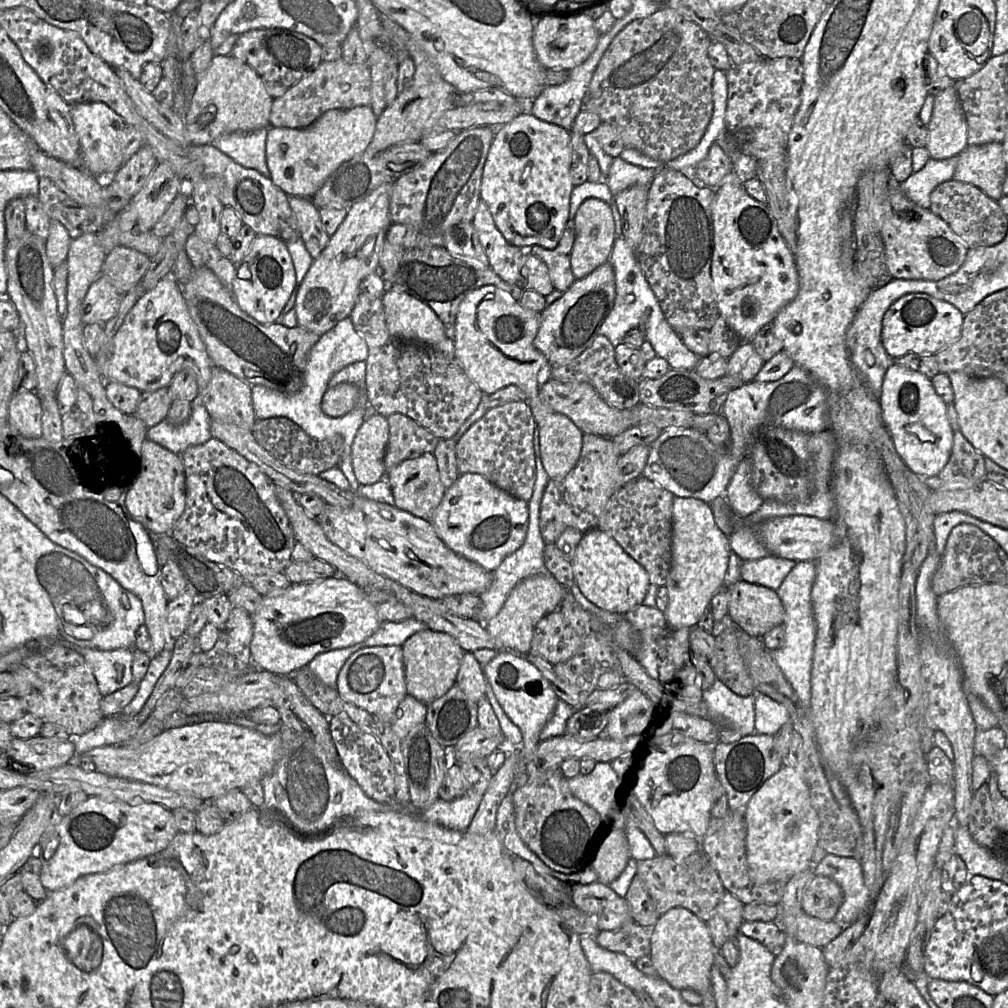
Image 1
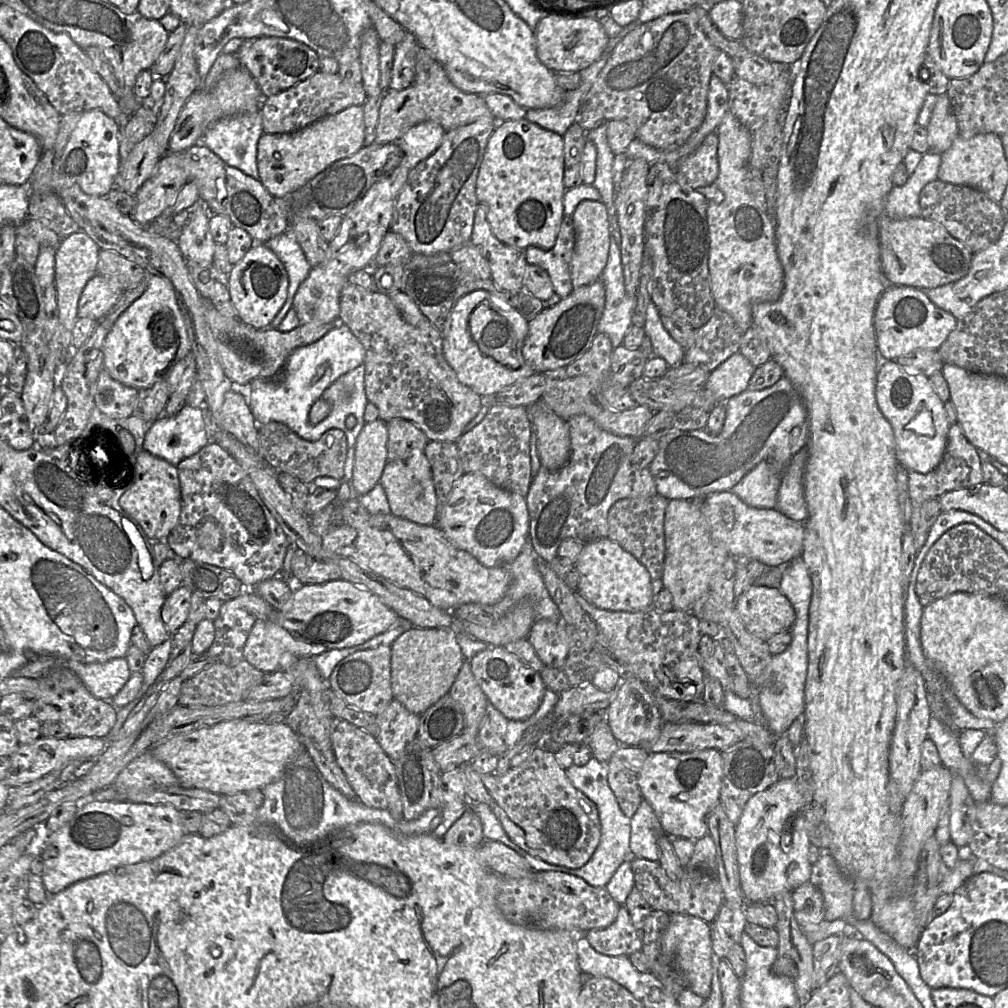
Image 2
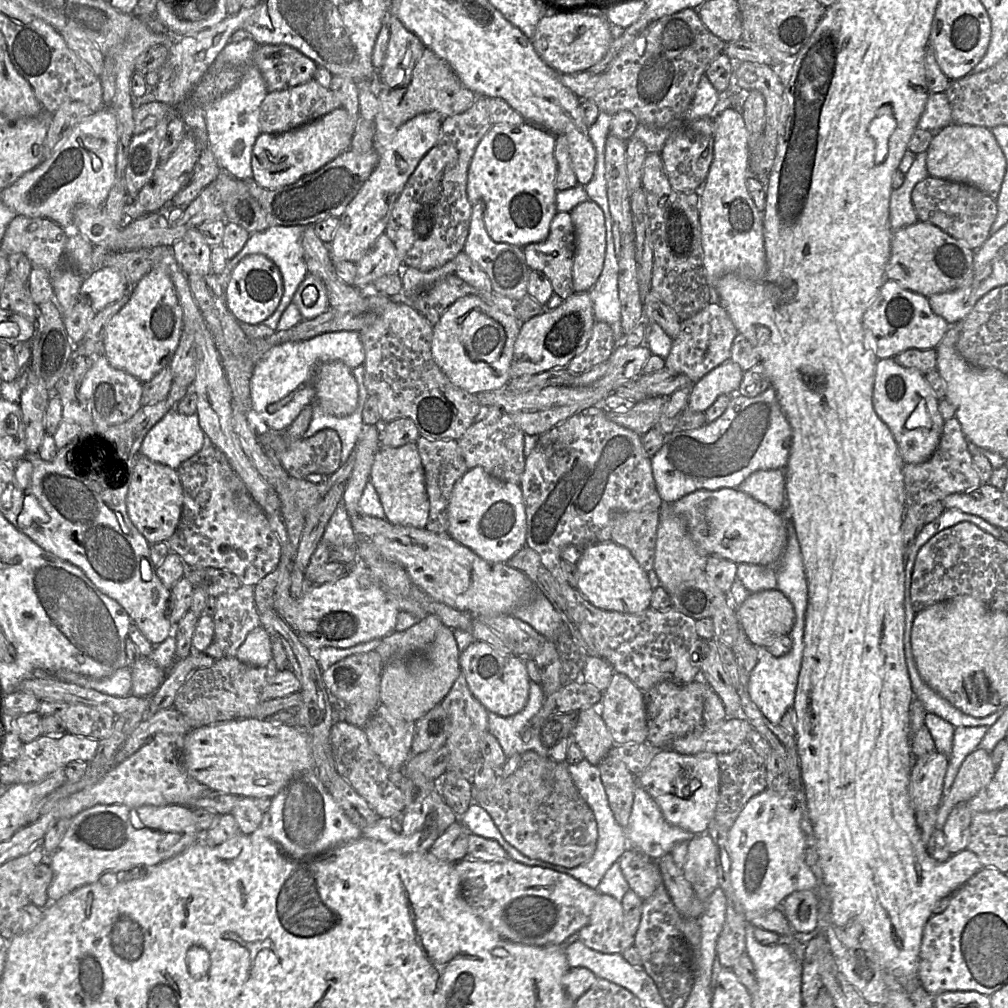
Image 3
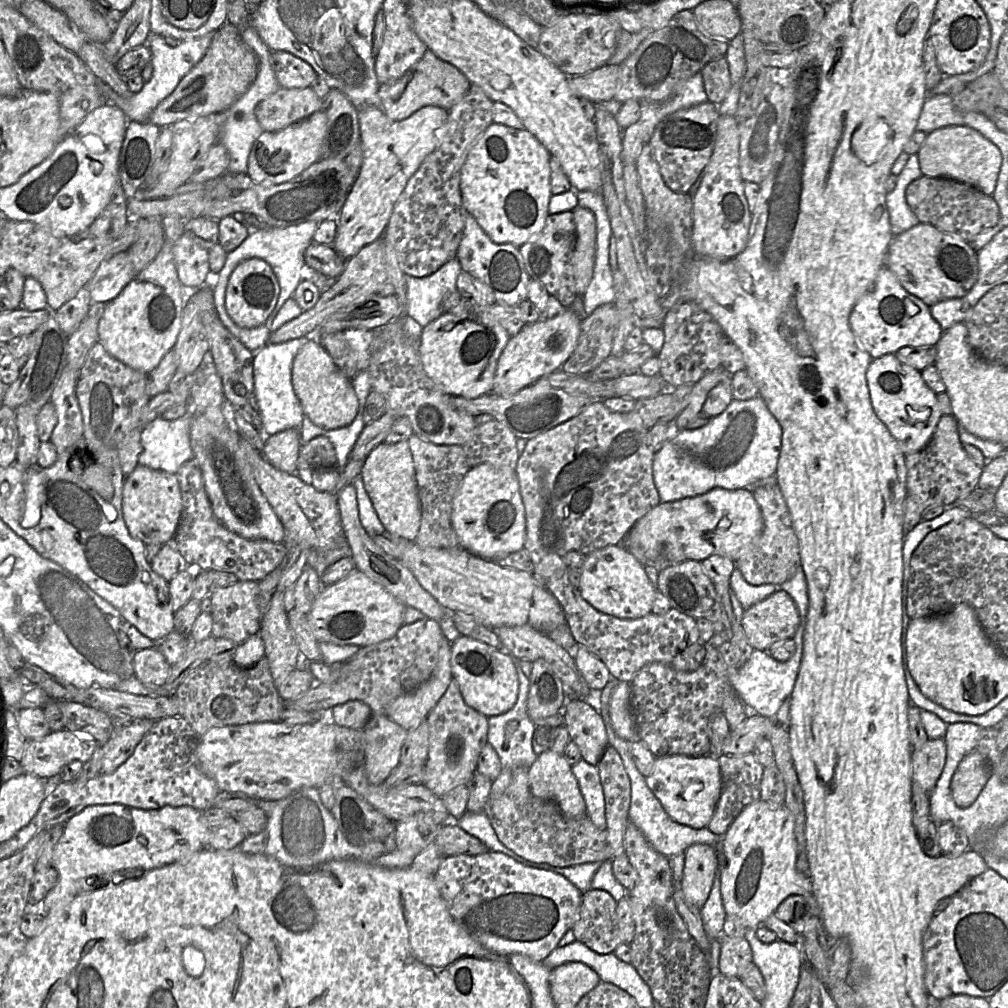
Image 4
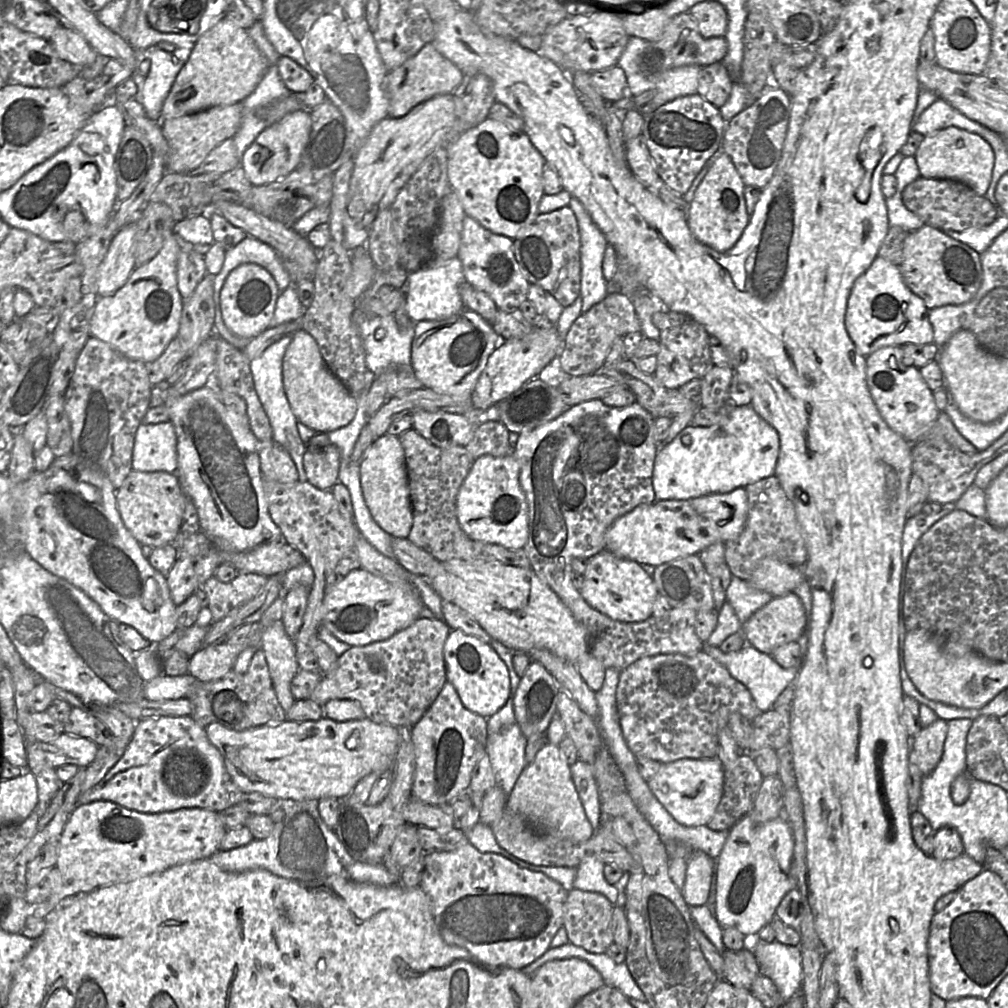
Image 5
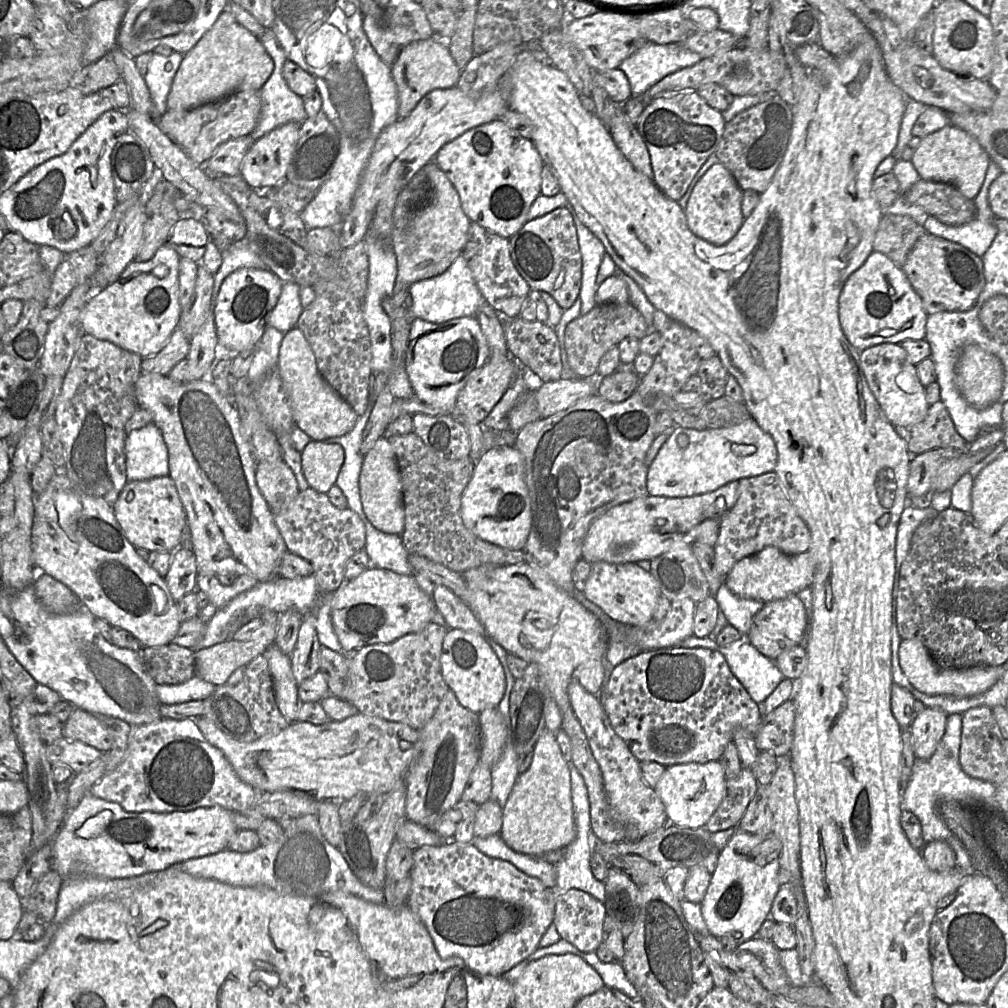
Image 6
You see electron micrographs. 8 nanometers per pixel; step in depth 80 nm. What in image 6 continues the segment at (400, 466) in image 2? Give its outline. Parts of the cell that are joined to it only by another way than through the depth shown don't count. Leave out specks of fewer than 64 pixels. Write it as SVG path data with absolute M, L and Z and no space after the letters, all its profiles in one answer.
M386 435L379 437L364 455L359 474L359 495L363 511L376 529L389 534L401 535L404 529L405 513L400 476L395 453Z

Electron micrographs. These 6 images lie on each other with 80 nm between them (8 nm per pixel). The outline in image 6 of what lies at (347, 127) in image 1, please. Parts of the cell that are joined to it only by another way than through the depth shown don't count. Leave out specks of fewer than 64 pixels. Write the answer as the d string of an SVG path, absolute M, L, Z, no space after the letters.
M289 122L254 141L240 164L239 174L254 190L265 190L285 181L299 138L301 123Z

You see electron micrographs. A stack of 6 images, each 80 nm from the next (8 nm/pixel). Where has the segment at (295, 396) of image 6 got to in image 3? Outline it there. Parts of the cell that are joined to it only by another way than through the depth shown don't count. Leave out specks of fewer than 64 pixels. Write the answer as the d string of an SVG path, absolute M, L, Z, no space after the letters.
M343 362L323 363L314 378L315 400L328 414L336 417L350 415L357 406L357 384Z

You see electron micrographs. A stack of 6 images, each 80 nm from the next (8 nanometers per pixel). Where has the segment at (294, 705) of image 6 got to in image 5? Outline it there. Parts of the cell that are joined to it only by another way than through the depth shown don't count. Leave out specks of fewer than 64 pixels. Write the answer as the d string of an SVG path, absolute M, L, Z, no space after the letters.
M282 620L274 622L262 632L260 648L265 653L278 702L287 712L295 702L290 685L299 666L295 641L285 632Z

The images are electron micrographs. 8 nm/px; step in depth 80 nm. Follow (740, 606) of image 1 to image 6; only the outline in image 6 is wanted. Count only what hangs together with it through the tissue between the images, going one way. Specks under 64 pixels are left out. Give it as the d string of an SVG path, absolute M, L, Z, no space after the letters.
M797 594L765 603L754 616L745 639L771 660L790 648L802 644L808 628L806 609Z

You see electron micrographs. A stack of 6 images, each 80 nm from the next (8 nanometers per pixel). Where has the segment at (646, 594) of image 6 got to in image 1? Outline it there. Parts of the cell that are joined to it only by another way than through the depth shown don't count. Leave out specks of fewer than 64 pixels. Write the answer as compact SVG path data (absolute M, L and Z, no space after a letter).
M599 528L583 534L571 563L582 594L599 608L624 614L643 604L650 585L647 571L612 536Z

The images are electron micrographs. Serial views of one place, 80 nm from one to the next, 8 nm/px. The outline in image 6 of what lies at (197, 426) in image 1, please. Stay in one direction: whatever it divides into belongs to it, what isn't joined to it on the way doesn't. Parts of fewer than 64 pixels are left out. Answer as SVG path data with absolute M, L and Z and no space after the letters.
M154 423L132 430L124 449L128 482L169 475L167 446Z

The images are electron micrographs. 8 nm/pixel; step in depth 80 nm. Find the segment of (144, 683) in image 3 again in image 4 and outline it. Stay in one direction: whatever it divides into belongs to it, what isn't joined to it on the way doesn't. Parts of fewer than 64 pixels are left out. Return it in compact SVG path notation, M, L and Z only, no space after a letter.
M157 647L137 650L133 654L134 676L148 687L162 686L171 666Z

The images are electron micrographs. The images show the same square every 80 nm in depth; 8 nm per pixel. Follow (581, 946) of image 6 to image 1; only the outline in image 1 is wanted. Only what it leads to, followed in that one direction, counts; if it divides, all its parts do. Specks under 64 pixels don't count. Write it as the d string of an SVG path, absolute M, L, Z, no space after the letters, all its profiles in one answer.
M629 920L617 930L602 930L595 940L602 948L625 954L631 960L648 956L651 952L651 928Z

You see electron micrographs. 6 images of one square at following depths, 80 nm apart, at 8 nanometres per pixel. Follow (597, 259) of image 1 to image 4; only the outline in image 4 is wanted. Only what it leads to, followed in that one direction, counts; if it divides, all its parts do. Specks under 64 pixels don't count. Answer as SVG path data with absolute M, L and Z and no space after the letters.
M577 205L573 210L576 240L572 266L576 293L583 296L593 276L596 253L596 218L591 210Z

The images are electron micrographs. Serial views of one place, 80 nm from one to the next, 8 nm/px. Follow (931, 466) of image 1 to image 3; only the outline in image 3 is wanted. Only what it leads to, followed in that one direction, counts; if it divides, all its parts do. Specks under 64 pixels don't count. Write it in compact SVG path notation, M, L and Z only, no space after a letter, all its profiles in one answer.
M895 358L878 359L873 406L891 430L905 463L922 464L932 457L939 446L945 420L939 411L939 399L922 372L899 365Z

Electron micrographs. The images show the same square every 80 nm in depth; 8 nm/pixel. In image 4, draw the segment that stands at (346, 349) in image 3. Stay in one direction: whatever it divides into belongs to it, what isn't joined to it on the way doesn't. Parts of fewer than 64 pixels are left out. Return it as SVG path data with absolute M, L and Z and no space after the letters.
M303 336L278 344L266 343L253 352L254 394L265 435L275 435L287 429L300 430L303 417L306 417L293 390L291 369L296 354L309 338Z

